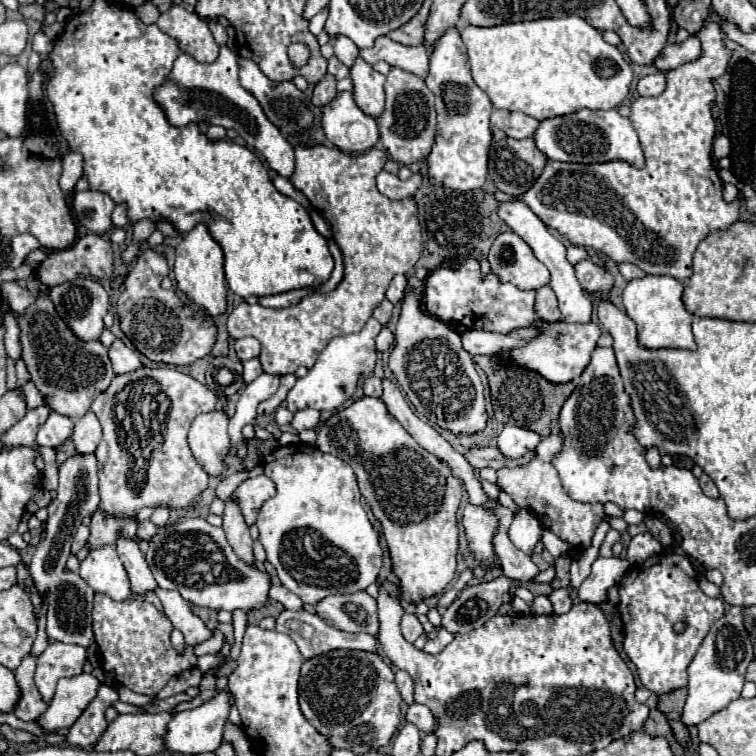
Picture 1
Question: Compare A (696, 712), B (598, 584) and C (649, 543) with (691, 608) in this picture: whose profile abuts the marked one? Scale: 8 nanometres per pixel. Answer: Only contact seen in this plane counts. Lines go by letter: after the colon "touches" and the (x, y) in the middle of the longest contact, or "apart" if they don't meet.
A: touches (700, 645)
B: touches (624, 575)
C: touches (647, 558)

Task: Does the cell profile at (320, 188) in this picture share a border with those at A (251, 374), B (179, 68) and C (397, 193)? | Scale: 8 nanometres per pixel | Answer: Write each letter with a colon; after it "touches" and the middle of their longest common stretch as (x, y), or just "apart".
A: touches (260, 363)
B: touches (294, 161)
C: touches (385, 195)

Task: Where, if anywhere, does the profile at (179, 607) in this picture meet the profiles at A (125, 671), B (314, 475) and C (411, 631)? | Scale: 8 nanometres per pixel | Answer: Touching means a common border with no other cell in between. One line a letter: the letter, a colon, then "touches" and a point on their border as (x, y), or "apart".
A: touches (167, 618)
B: apart
C: apart

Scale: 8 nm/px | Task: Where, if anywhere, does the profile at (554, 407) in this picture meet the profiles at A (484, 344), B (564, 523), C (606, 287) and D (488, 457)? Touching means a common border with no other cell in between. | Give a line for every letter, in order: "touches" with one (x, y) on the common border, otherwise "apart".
A: touches (483, 354)
B: touches (550, 433)
C: apart
D: apart

